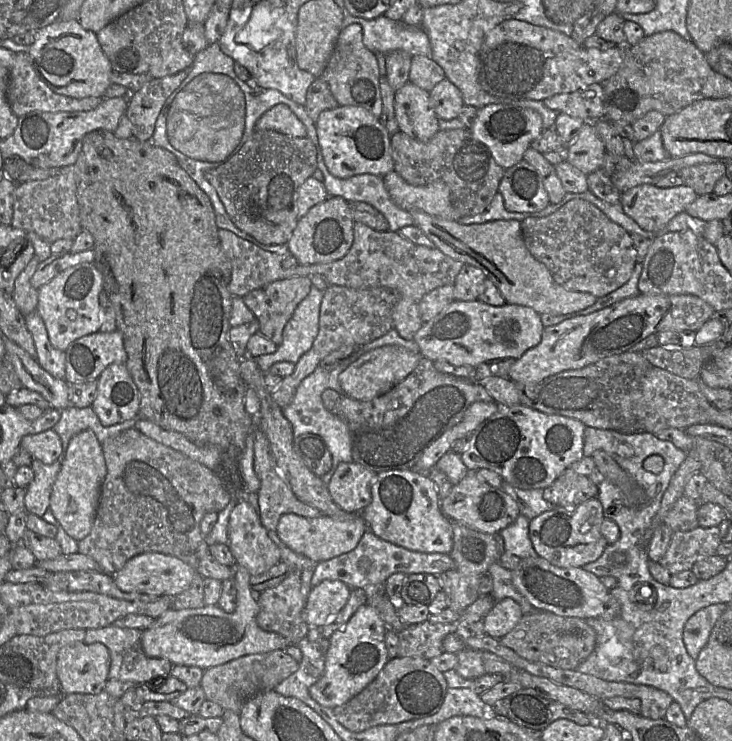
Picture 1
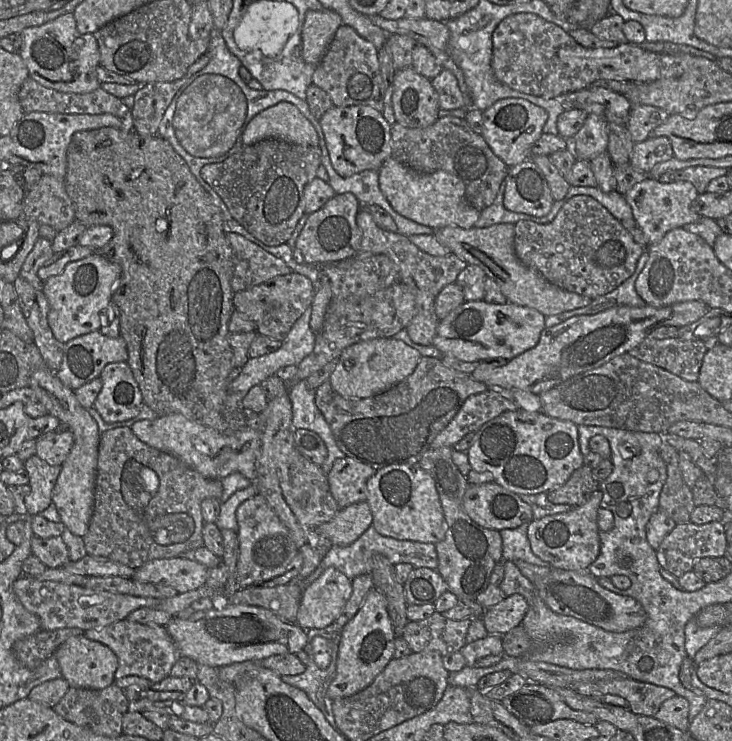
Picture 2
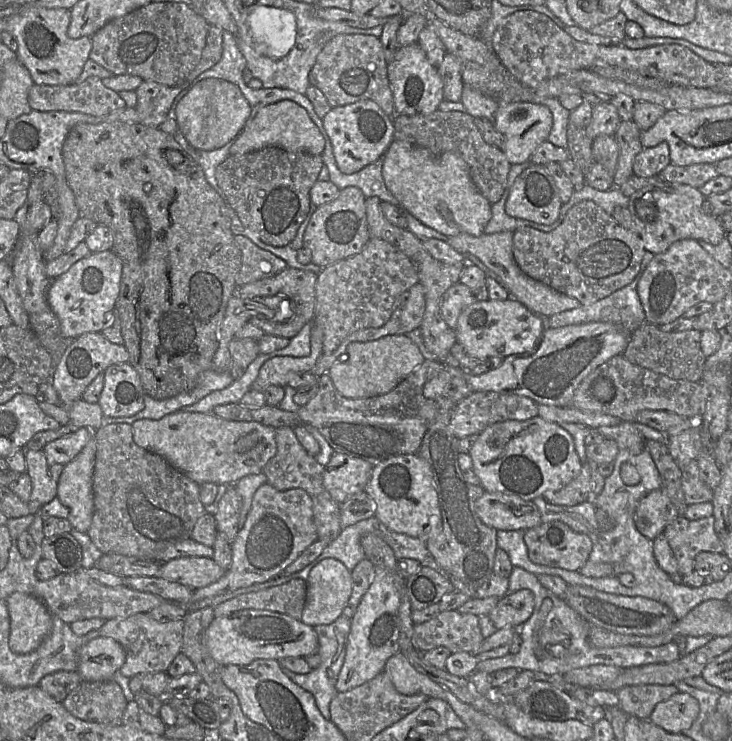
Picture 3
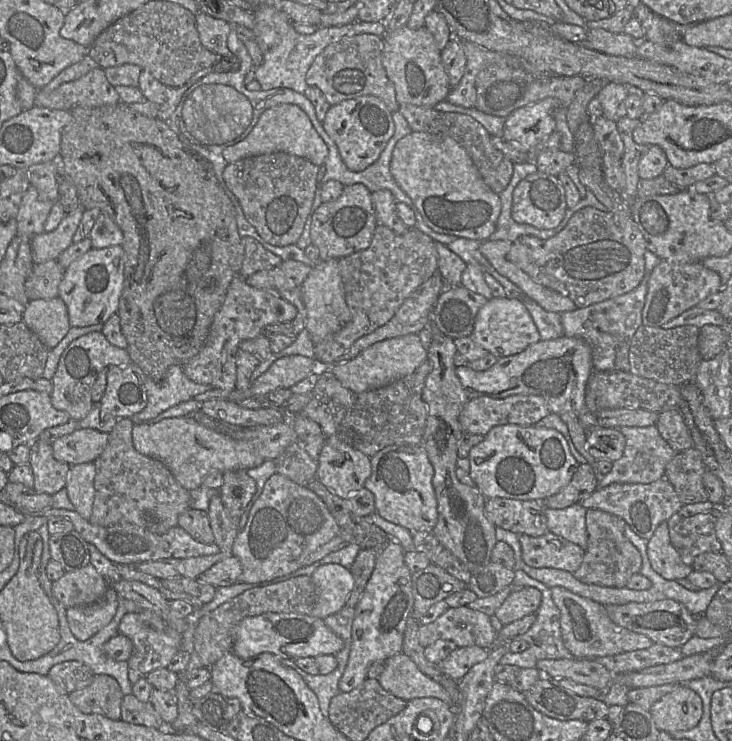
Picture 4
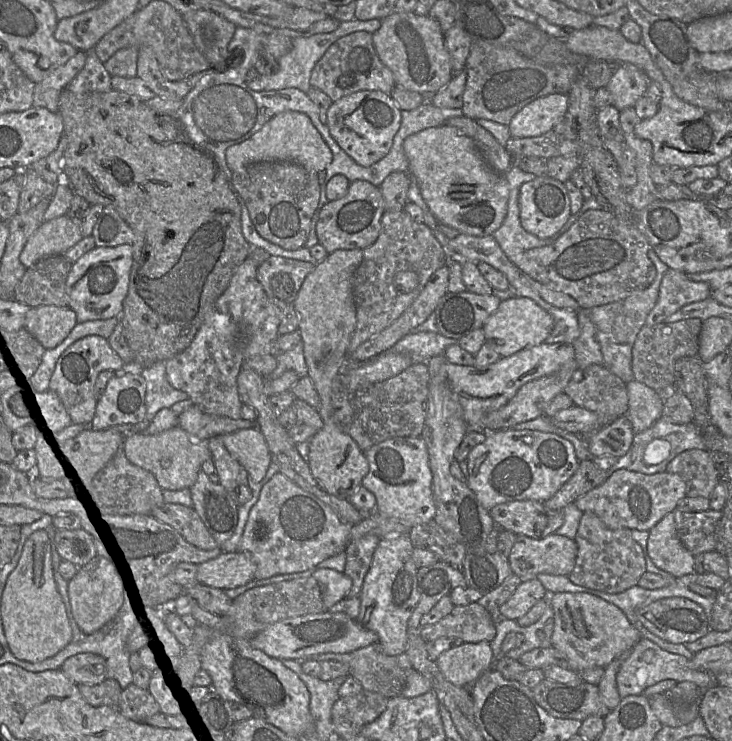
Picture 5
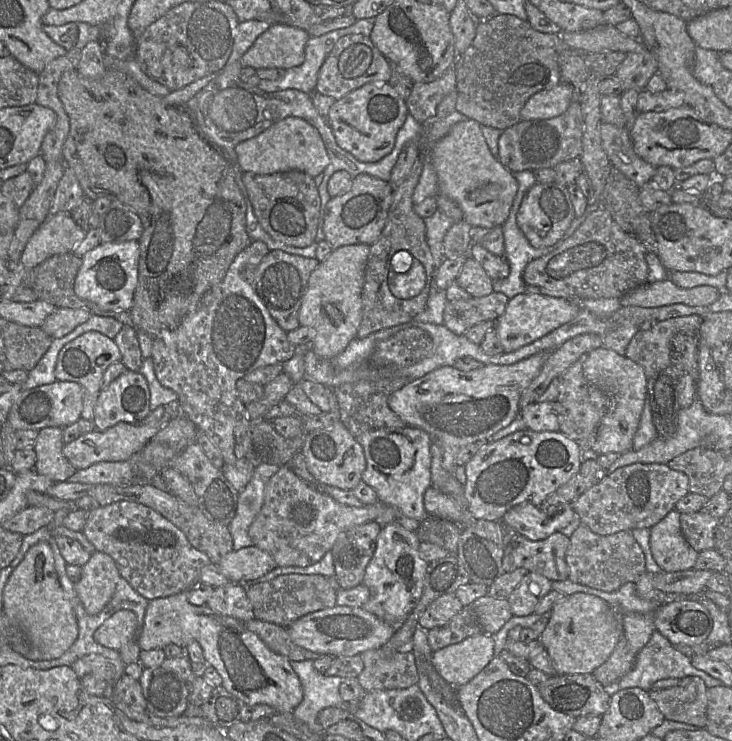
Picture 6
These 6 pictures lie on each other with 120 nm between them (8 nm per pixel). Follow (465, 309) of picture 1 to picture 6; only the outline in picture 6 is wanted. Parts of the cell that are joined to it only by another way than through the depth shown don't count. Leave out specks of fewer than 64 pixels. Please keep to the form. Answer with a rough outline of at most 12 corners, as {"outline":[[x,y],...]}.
{"outline":[[524,292],[493,328],[512,352],[572,320],[566,298]]}

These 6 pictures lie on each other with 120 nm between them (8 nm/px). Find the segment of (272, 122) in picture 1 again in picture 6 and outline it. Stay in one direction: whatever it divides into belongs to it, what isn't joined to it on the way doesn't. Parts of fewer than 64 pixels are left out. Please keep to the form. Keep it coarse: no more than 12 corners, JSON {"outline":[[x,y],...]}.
{"outline":[[286,117],[240,142],[243,172],[314,178],[329,156],[318,130]]}

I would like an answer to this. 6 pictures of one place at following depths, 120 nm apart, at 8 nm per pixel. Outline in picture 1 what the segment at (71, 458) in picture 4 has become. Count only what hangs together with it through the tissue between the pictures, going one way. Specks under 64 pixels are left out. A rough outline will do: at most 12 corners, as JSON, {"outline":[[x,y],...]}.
{"outline":[[53,429],[24,436],[20,447],[52,464],[63,457]]}

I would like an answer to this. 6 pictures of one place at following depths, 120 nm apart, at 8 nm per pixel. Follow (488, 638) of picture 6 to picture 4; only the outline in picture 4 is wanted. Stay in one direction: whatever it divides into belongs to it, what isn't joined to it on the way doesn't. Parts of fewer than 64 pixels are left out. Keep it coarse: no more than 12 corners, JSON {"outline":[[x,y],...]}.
{"outline":[[457,647],[438,664],[458,682],[489,651]]}

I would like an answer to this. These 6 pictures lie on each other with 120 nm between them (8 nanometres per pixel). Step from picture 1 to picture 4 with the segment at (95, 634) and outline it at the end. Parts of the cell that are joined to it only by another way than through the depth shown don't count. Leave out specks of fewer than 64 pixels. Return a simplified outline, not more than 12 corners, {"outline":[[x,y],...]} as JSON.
{"outline":[[127,613],[118,632],[133,643],[128,667],[143,675],[167,668],[181,634]]}

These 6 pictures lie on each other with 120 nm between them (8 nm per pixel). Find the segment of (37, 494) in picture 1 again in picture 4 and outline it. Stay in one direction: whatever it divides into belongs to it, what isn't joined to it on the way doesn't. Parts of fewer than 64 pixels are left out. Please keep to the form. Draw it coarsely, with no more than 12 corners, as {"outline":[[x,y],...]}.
{"outline":[[50,443],[30,448],[33,489],[54,495],[70,465],[55,459]]}

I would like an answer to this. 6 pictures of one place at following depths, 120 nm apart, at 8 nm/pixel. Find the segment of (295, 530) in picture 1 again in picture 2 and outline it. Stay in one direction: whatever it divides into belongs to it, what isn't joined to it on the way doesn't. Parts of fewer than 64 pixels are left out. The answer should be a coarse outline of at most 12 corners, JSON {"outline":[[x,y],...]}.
{"outline":[[367,501],[341,508],[318,533],[348,546],[372,525]]}

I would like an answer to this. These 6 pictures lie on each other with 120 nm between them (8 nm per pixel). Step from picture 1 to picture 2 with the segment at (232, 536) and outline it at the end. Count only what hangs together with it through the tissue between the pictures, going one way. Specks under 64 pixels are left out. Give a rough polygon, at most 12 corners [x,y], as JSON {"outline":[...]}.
{"outline":[[261,494],[236,510],[237,590],[287,571],[298,548]]}

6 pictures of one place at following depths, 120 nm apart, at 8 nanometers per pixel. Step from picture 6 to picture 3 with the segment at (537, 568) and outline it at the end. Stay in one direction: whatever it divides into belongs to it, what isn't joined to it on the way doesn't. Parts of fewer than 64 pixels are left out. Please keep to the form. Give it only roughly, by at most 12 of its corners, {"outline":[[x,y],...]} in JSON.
{"outline":[[561,521],[525,530],[535,564],[579,571],[592,541]]}

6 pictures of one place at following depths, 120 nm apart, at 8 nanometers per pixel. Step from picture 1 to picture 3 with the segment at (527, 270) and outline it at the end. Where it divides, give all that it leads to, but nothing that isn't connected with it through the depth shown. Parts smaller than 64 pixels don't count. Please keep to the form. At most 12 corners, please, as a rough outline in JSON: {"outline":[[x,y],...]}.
{"outline":[[511,231],[461,233],[447,243],[499,276],[510,297],[539,316],[577,299],[531,278],[513,258]]}

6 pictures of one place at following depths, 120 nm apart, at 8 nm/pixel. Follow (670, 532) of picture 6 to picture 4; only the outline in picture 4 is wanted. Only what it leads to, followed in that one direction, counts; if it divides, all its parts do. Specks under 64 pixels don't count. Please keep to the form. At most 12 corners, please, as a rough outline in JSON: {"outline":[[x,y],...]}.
{"outline":[[667,521],[649,539],[653,570],[668,580],[693,570],[672,545]]}

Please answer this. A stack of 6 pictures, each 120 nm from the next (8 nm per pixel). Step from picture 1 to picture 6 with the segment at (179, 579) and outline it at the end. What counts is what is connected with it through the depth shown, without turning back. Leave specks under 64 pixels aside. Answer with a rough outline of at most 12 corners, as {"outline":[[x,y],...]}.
{"outline":[[255,545],[231,551],[217,566],[231,583],[252,582],[277,567]]}

